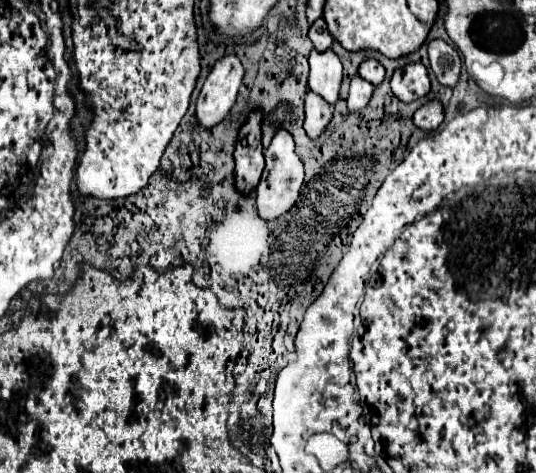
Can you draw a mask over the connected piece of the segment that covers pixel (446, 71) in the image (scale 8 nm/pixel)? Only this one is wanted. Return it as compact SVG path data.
M436 39L428 43L428 55L430 55L432 71L440 81L440 85L454 89L460 79L460 67L462 67L458 51L446 41Z

